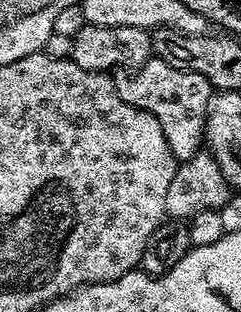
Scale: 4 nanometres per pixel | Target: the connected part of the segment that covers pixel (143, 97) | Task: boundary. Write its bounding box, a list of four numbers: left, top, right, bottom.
[114,55,214,162]

